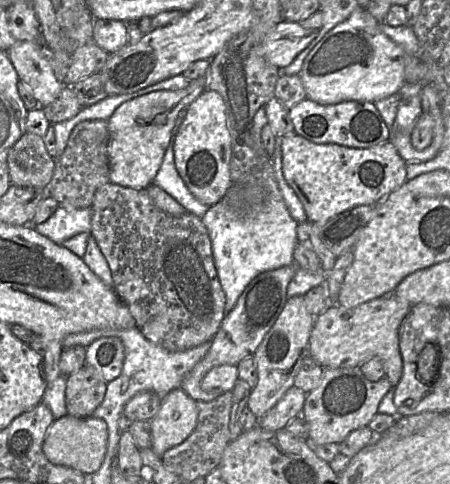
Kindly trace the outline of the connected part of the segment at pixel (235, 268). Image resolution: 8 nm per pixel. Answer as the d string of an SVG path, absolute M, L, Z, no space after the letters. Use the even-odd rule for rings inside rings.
M272 158L271 162L263 165L263 169L259 173L254 173L254 175L257 175L258 181L256 183L247 183L246 185L261 185L262 191L260 193L247 193L247 201L250 201L250 205L244 213L238 214L235 212L224 197L221 201L209 207L202 217L211 240L218 279L226 296L225 315L234 308L242 292L257 275L294 263L293 251L298 244L296 236L298 224L289 215L277 186L272 168Z

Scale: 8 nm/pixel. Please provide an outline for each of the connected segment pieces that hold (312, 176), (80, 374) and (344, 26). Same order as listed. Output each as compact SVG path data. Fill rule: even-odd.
M295 133L281 137L282 174L299 199L307 221L322 223L361 205L376 205L406 182L406 162L389 141L370 148L349 148L337 144L315 144Z
M85 365L67 377L65 404L67 414L77 418L92 416L103 402L107 382L91 366Z
M358 6L309 52L298 75L306 98L318 104L376 102L397 93L405 83L405 51L381 31L380 23L369 12Z

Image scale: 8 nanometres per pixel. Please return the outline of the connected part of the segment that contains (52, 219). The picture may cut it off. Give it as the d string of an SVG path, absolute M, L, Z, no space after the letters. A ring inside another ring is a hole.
M59 205L45 222L34 226L36 232L58 245L76 234L89 233L90 229L90 208L72 209L62 205Z

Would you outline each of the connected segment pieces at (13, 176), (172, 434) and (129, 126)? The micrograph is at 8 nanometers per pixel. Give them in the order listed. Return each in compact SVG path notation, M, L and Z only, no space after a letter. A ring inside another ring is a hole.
M25 132L10 148L6 163L10 185L47 191L55 161L46 150L43 137Z
M182 388L169 392L161 400L157 414L150 420L152 451L162 458L167 450L188 438L197 420L196 401Z
M201 76L183 89L155 91L122 103L107 120L110 182L133 189L153 184L179 113L205 90L205 76Z

